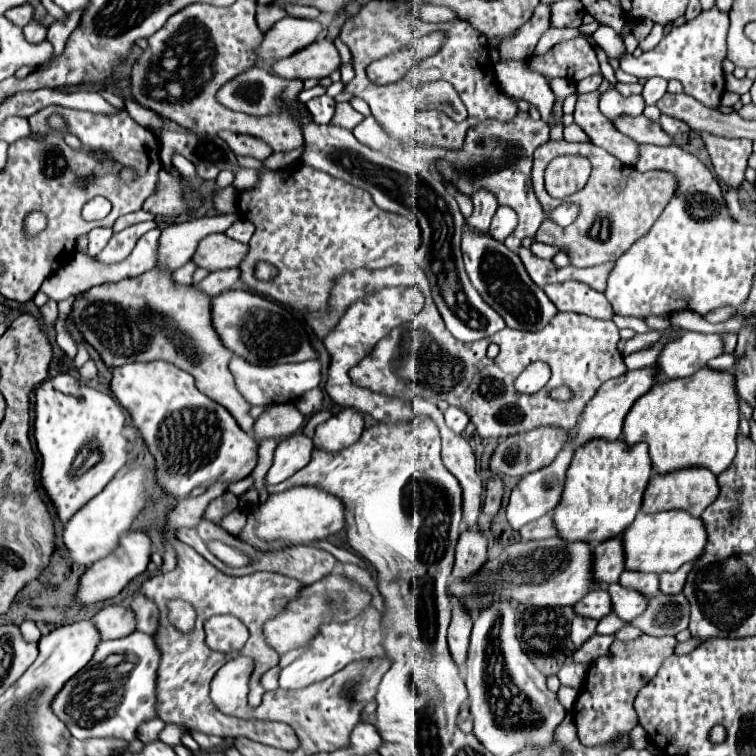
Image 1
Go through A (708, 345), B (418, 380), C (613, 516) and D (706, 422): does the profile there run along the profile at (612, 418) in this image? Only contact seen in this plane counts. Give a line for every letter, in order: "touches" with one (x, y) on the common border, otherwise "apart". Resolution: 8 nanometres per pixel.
A: touches (658, 369)
B: touches (595, 394)
C: touches (598, 438)
D: touches (633, 405)

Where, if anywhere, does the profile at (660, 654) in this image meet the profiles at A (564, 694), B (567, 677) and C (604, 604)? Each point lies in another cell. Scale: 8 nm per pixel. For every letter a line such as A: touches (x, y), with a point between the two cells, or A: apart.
A: touches (575, 701)
B: touches (584, 678)
C: apart

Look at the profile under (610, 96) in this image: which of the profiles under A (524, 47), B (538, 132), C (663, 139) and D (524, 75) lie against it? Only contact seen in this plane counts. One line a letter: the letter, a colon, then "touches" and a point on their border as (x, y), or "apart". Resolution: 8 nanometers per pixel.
A: apart
B: apart
C: touches (627, 113)
D: apart

